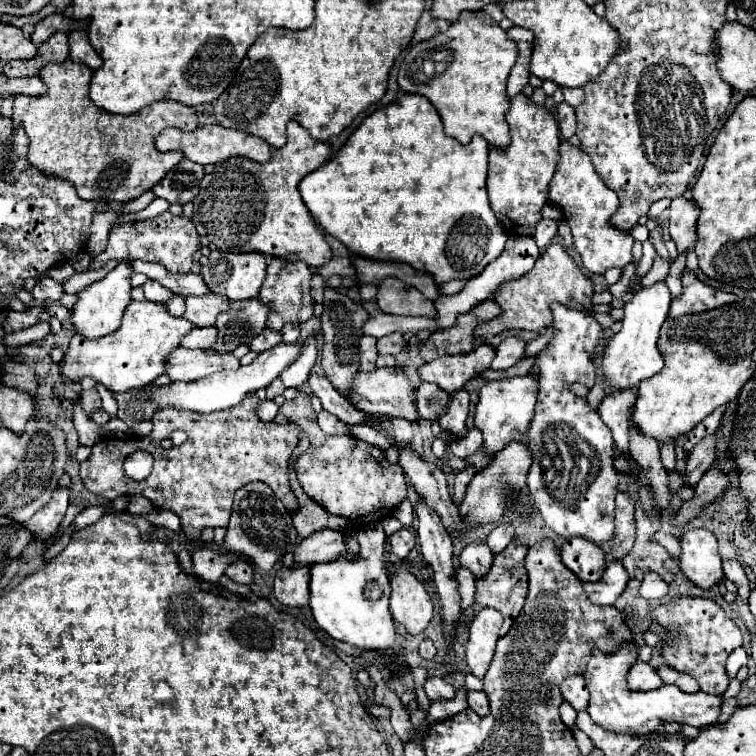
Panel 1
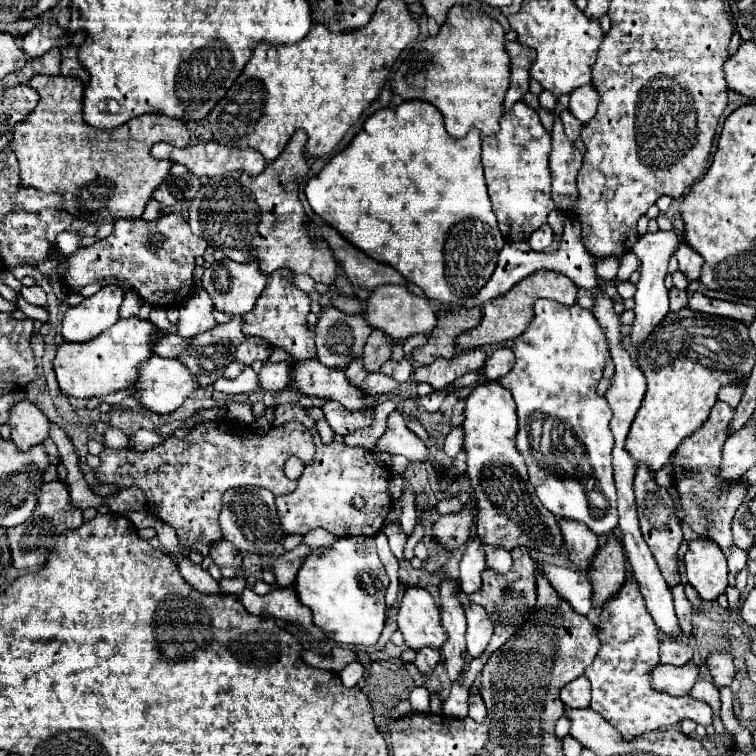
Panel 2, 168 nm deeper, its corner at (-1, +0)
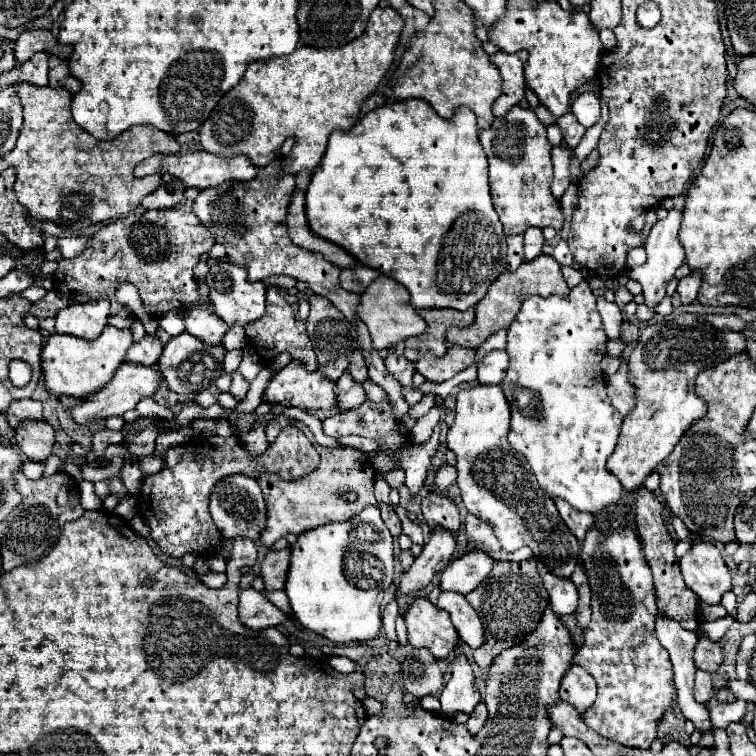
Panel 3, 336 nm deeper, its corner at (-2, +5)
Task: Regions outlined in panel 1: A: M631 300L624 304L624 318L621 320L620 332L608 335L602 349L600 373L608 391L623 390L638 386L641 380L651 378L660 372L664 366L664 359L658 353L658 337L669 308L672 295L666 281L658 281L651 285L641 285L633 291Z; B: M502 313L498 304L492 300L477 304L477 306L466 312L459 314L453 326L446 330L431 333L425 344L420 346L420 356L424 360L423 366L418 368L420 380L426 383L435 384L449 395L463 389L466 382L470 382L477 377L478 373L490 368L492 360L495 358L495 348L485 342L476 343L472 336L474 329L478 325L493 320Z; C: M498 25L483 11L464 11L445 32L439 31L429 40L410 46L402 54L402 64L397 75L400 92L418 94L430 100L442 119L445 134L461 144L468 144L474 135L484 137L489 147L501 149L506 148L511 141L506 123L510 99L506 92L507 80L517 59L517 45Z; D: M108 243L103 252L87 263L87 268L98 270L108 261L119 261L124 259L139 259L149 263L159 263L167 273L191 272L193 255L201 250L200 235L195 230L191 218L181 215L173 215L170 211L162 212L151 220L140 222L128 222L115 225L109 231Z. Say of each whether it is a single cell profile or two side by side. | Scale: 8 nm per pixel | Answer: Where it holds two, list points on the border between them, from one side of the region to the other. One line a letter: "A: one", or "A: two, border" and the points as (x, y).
A: one
B: two, border (476, 343), (468, 353), (438, 355), (425, 363)
C: one
D: one

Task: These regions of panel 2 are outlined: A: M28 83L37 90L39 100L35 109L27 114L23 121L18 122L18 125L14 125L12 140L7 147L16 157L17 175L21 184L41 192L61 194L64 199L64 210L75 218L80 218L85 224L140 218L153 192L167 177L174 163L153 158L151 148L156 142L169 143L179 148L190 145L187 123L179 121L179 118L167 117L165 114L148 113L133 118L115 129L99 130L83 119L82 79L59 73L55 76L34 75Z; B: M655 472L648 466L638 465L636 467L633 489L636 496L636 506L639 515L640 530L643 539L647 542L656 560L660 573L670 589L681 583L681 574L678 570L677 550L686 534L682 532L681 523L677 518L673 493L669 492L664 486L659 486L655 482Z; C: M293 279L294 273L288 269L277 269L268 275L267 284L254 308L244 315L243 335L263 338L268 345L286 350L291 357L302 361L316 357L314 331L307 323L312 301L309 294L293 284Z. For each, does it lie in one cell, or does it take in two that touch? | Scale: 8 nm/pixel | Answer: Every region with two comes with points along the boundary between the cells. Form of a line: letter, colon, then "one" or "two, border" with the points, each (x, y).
A: one
B: one
C: one

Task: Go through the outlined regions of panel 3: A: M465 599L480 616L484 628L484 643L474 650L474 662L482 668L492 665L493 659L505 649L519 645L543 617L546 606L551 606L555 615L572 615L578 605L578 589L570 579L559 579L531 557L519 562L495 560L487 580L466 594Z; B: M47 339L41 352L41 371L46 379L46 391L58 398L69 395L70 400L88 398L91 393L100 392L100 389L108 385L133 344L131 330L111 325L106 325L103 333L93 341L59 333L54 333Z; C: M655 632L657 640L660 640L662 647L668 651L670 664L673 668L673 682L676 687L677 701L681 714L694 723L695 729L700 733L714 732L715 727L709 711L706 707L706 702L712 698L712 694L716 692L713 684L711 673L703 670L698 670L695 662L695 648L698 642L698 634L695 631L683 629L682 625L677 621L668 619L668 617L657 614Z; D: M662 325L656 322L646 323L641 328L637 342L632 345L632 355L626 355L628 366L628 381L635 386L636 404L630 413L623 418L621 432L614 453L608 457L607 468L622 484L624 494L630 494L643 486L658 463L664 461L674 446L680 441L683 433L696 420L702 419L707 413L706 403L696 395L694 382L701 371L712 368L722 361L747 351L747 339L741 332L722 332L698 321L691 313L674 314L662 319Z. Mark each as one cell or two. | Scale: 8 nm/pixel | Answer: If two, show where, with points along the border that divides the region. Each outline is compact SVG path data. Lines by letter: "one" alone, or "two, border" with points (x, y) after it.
A: two, border (537, 560), (536, 566), (549, 596), (548, 601), (550, 604)
B: one
C: two, border (697, 669), (694, 673), (693, 695), (700, 703), (705, 704)
D: one

